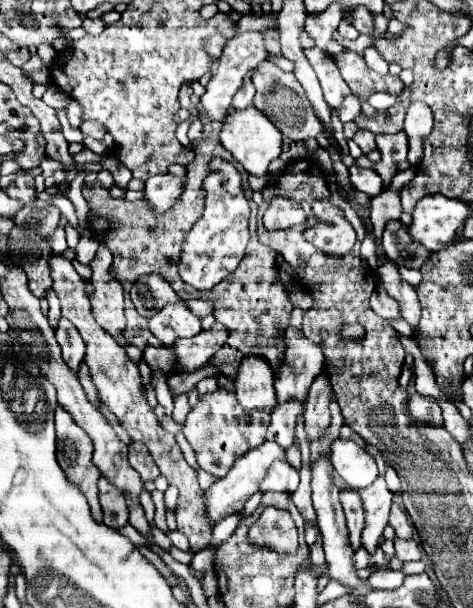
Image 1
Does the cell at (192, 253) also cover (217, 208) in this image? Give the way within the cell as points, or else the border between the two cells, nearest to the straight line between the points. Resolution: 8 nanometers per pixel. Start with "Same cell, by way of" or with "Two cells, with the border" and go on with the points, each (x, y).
Same cell, by way of (203, 238)

